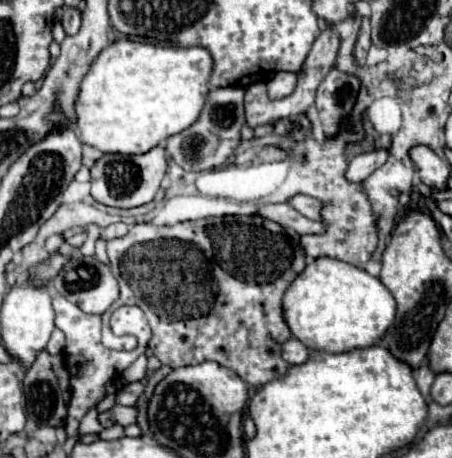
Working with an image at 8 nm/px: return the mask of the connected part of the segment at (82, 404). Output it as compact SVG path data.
M57 296L53 300L55 308L55 326L63 330L67 344L65 344L65 368L69 372L69 384L71 384L71 402L67 410L67 420L65 420L65 432L67 436L79 436L79 422L81 418L95 408L105 396L107 396L107 384L119 380L123 374L123 368L129 368L139 354L145 352L145 344L141 344L139 352L115 352L107 350L101 344L101 316L95 314L85 314L79 310L79 306L71 304L69 300Z

